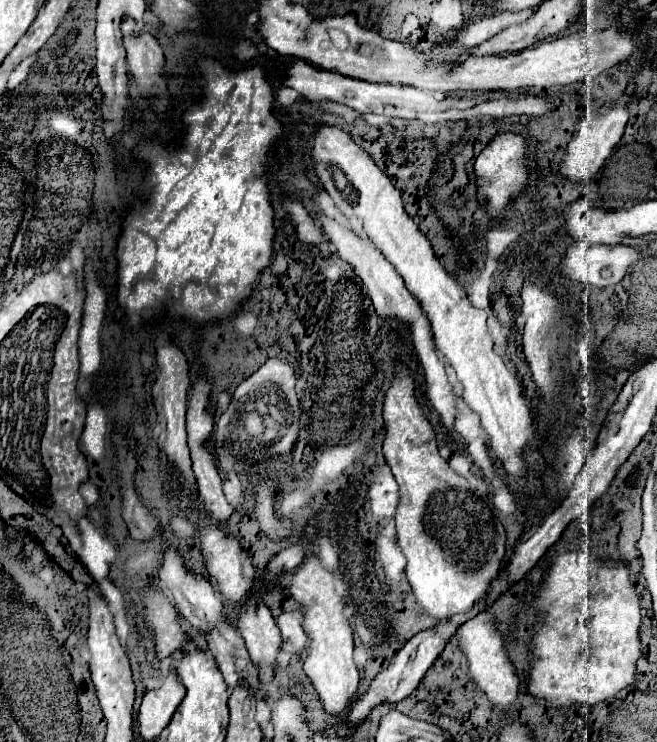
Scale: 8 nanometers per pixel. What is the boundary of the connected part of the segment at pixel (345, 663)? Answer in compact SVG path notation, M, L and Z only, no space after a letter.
M306 556L302 562L304 566L298 566L298 570L292 576L290 582L290 594L296 602L302 604L304 610L304 630L310 636L310 648L308 656L304 660L304 672L312 680L312 686L316 688L324 710L330 712L336 720L342 720L348 712L356 690L360 682L358 668L352 662L354 654L354 640L352 640L352 628L348 626L342 610L344 602L334 590L332 574L322 568L320 560L316 556Z

